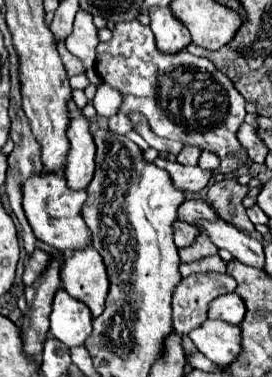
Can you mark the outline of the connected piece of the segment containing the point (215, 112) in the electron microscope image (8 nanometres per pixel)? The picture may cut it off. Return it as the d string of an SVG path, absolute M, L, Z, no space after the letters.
M133 19L115 25L113 37L107 43L99 43L95 61L103 83L123 93L119 115L109 119L111 131L123 135L127 123L125 115L139 111L145 115L155 135L215 153L221 161L221 175L231 175L245 167L247 161L235 155L241 149L237 131L245 119L245 99L209 59L195 57L189 51L183 51L183 55L159 55L151 29Z

